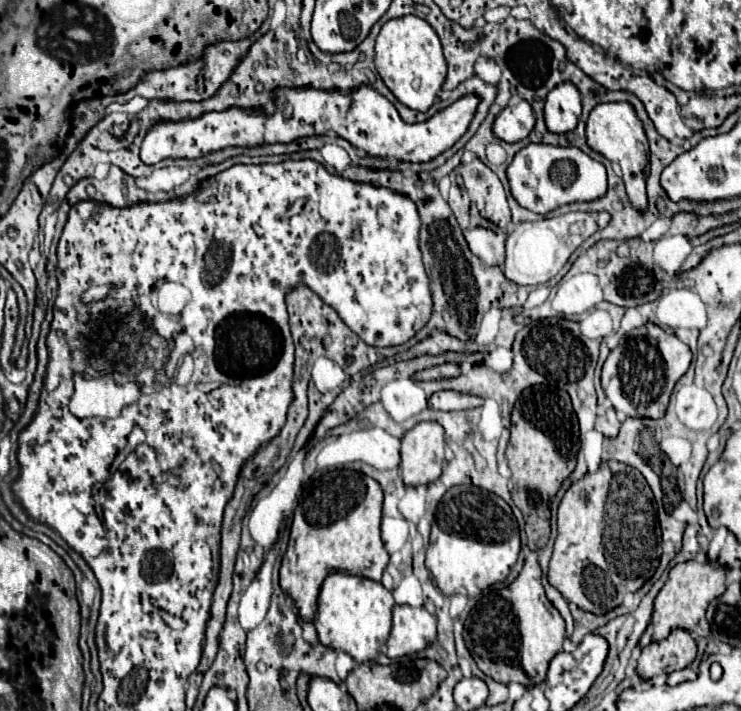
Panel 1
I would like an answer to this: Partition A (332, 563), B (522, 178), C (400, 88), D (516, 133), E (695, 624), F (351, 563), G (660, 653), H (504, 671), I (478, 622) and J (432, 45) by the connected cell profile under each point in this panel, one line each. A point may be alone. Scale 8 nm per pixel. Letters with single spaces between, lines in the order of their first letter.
A F
B
C J
D
E
G
H I

